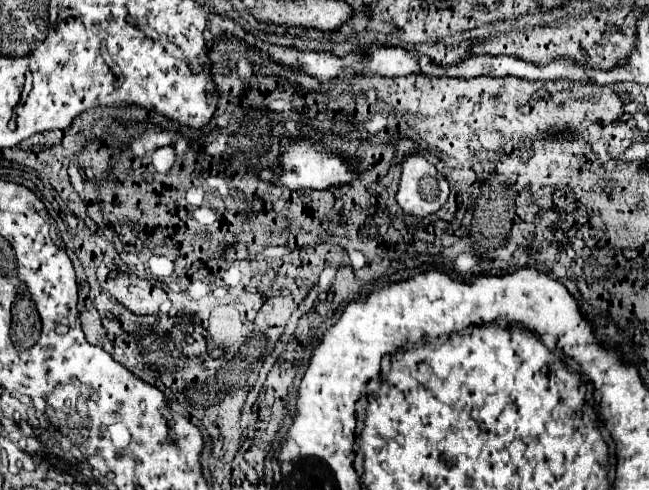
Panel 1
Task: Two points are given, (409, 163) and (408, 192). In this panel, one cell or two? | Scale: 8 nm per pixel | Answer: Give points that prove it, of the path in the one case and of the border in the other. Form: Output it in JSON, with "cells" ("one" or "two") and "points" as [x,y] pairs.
{"cells":"one","points":[[408,178]]}

